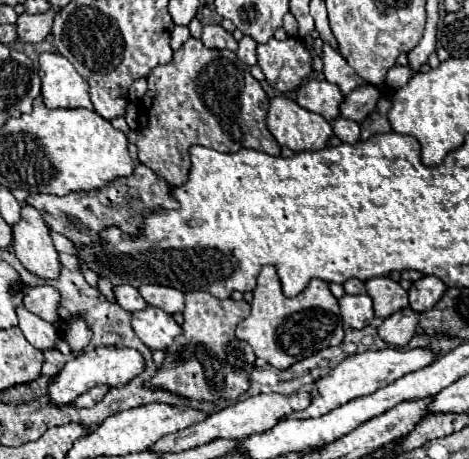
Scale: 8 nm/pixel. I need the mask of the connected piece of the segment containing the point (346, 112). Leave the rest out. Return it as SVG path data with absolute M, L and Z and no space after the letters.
M367 84L363 90L353 90L339 104L339 118L361 122L375 108L379 94L381 94L381 86L371 86L371 84Z

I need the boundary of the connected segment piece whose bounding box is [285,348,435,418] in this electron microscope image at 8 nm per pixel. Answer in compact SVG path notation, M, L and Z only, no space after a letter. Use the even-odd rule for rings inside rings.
M385 348L385 350L377 350L377 352L367 350L363 354L347 356L341 364L331 368L323 378L319 378L313 384L313 388L309 392L311 404L305 410L293 412L293 414L289 414L285 418L319 418L319 416L335 410L335 406L343 406L343 402L349 402L351 398L373 394L375 390L385 388L387 384L395 382L397 378L429 366L433 356L435 354L431 350L427 350L427 348L415 348L415 350L409 350L409 348Z

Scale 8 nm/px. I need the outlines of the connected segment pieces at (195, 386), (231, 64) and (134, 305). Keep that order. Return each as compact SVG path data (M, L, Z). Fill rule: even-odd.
M195 292L185 296L185 322L181 336L167 348L167 356L155 376L147 382L153 390L167 390L171 394L197 400L197 402L221 402L237 400L249 388L249 374L255 364L255 354L247 342L235 338L235 326L247 318L251 306L245 300L219 300L211 294Z
M189 38L169 64L151 70L147 82L147 94L137 106L137 158L167 184L179 186L187 178L187 166L191 166L189 148L193 144L219 152L255 148L279 156L279 146L265 126L269 98L235 52L209 50L203 42Z
M117 286L113 288L115 290L115 298L117 298L117 304L123 308L123 310L129 310L129 312L137 312L137 310L145 310L149 304L141 298L139 290L135 290L133 286Z

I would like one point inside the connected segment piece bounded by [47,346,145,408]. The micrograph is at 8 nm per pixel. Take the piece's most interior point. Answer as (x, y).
(113, 366)

